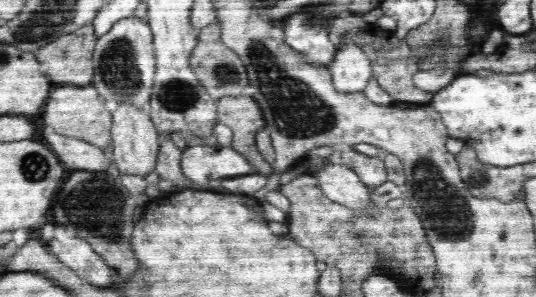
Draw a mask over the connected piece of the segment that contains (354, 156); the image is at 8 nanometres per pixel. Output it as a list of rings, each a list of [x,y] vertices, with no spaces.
[[[351,148],[343,150],[341,164],[352,169],[370,188],[382,186],[388,181],[389,174],[386,172],[386,165],[378,157],[369,157]]]

